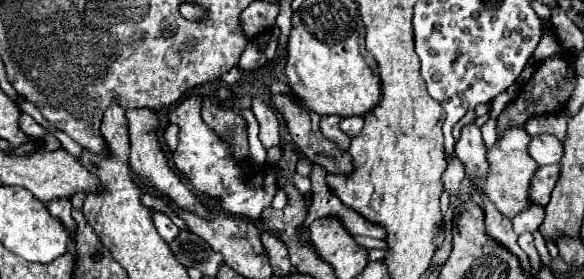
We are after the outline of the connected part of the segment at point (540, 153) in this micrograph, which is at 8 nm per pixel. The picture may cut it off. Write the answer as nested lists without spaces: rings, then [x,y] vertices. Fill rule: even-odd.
[[[549,134],[537,136],[531,140],[529,144],[529,154],[531,158],[539,164],[539,166],[547,166],[547,164],[555,164],[561,160],[563,156],[563,144]]]

